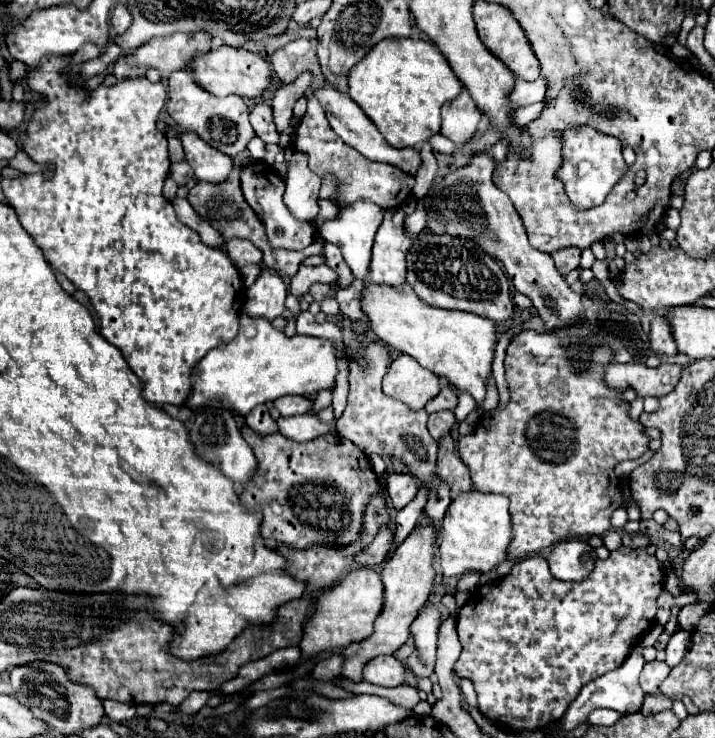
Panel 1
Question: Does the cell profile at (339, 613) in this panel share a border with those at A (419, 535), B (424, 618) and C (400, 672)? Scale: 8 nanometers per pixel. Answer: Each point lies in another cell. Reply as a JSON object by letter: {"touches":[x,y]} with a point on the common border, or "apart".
{"A":{"touches":[375,617]},"B":"apart","C":"apart"}

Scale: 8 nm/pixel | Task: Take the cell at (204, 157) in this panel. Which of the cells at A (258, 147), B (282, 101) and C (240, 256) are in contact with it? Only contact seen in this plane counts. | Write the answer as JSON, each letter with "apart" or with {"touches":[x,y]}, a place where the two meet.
{"A":"apart","B":"apart","C":"apart"}

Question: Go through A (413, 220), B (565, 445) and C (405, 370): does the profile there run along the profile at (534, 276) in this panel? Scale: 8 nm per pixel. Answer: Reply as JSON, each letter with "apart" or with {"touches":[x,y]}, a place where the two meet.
{"A":{"touches":[424,213]},"B":{"touches":[565,325]},"C":"apart"}

